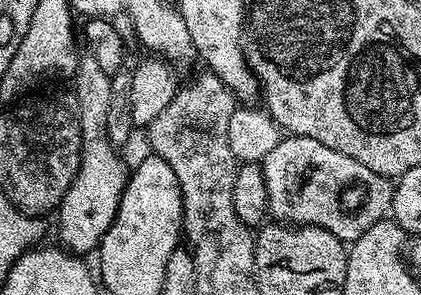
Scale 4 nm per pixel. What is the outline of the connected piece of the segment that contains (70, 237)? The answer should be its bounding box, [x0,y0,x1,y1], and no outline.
[58,56,130,255]

